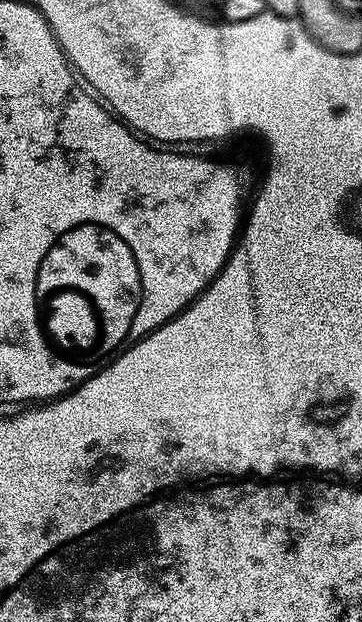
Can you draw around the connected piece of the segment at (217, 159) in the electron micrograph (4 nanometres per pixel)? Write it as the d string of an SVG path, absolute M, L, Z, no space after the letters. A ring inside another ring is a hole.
M56 41L56 45L60 45L60 57L68 61L68 69L64 69L64 73L60 73L60 69L56 69L56 73L52 73L52 69L44 69L44 77L36 77L36 85L32 85L32 81L16 81L16 85L24 89L24 97L32 93L32 101L40 101L40 105L56 105L56 109L60 109L60 105L80 105L80 109L84 109L84 105L92 101L92 105L96 105L96 109L104 109L104 113L108 113L108 117L112 117L112 121L116 121L116 125L120 125L120 129L124 129L124 133L128 133L132 141L140 141L140 145L144 145L144 149L152 149L152 153L160 153L160 149L164 149L164 153L172 153L172 157L176 157L176 153L188 153L188 157L192 157L198 167L208 170L232 169L232 173L236 173L234 180L240 181L240 185L248 189L248 201L244 205L245 209L238 215L238 227L229 244L229 250L236 253L236 249L244 245L244 237L248 237L248 225L252 225L256 201L260 201L260 193L264 193L262 183L266 183L268 172L272 169L272 141L268 141L268 133L260 133L260 129L232 129L232 133L220 133L220 137L180 137L179 143L174 143L174 139L152 137L139 127L133 127L112 106L112 101L108 101L108 97L104 97L104 93L100 93L100 89L96 89L96 85L92 85L88 77L84 77L84 69L80 69L76 61L68 58L61 41ZM44 93L48 93L48 97L44 97Z

